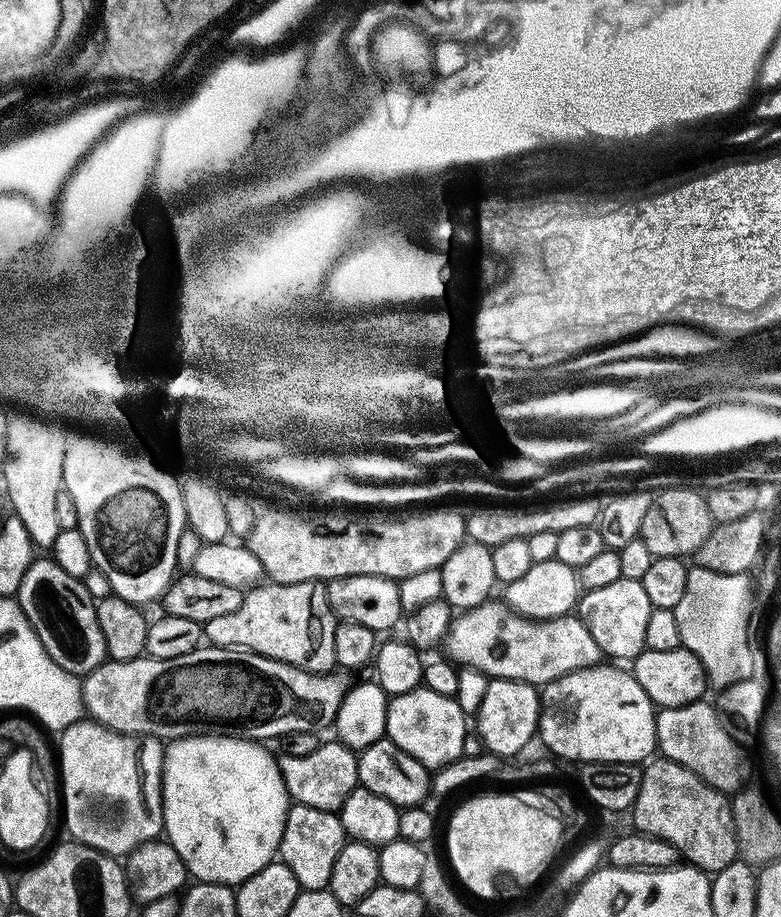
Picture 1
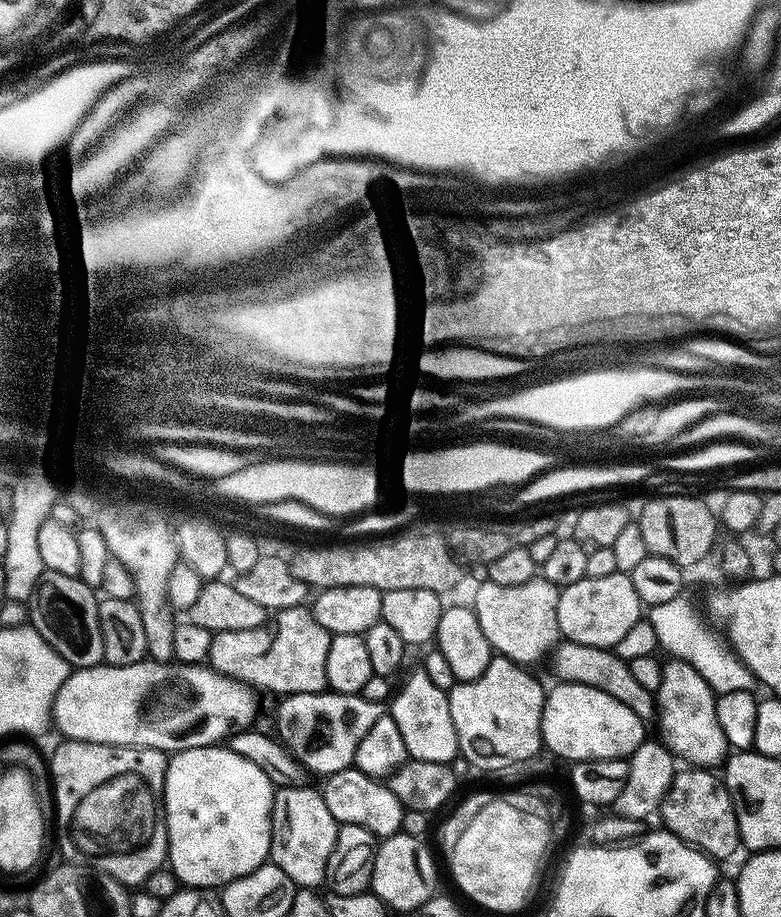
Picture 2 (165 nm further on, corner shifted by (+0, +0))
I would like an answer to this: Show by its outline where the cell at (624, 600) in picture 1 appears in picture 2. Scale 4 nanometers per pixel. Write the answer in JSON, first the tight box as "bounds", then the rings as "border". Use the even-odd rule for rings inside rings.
{"bounds":[558,572,642,649],"border":[[[627,572],[606,574],[606,578],[590,578],[574,582],[560,589],[558,598],[558,626],[560,636],[564,640],[573,640],[582,646],[615,649],[618,642],[630,629],[634,622],[642,618],[642,605],[638,598],[638,590],[634,590],[634,582]]]}

